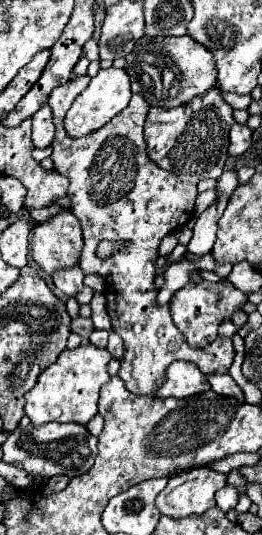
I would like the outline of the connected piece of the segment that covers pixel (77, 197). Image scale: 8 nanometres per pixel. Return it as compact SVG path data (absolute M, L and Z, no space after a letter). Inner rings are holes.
M88 76L72 78L70 82L52 90L48 104L50 104L52 116L54 116L56 138L52 142L52 156L50 158L54 162L54 170L58 174L66 176L70 182L68 184L70 212L82 224L84 248L82 248L82 256L80 256L80 268L84 270L84 274L100 274L106 280L106 290L104 290L106 312L108 312L110 322L112 322L112 330L116 334L120 334L120 338L126 344L126 354L122 358L122 366L120 366L118 376L124 380L124 384L130 392L154 394L154 390L164 382L166 368L174 360L196 362L196 366L204 374L214 374L214 372L224 374L224 372L228 372L228 368L232 366L232 360L234 360L232 338L218 336L212 344L208 344L208 348L200 348L200 350L190 348L186 344L186 338L182 336L182 332L178 332L178 328L174 326L172 316L170 316L170 308L158 306L158 302L156 302L158 288L154 284L154 278L156 278L156 266L154 264L158 260L160 240L164 236L168 236L170 232L176 232L178 228L182 228L194 216L194 200L198 194L196 184L178 182L174 176L170 176L170 172L164 172L162 168L158 168L148 158L146 142L144 142L144 120L146 120L150 106L138 94L132 96L132 100L124 112L114 116L110 120L110 124L102 126L98 132L92 132L92 134L82 136L82 138L70 138L64 130L64 116L66 116L70 104L76 100L76 94L80 94L88 86L88 82L90 82ZM102 240L114 242L114 250L108 258L98 258L98 254L96 254L96 248Z

